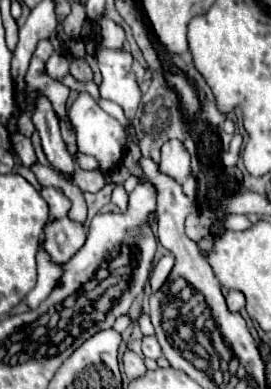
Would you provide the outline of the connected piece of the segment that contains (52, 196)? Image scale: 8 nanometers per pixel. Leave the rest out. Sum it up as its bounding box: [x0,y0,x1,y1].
[39,187,71,223]

